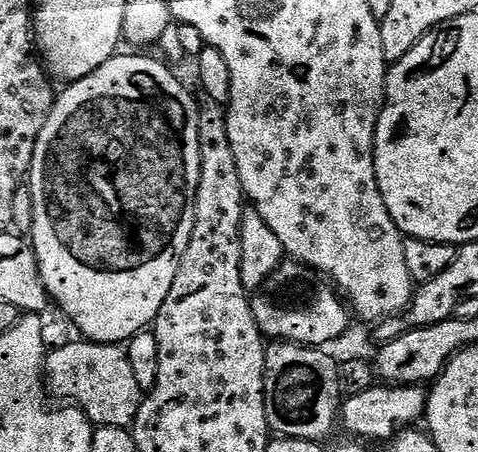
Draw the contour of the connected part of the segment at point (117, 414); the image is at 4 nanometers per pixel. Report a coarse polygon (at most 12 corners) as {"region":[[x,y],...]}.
{"region":[[65,343],[46,354],[58,400],[97,427],[132,428],[143,392],[128,350]]}

